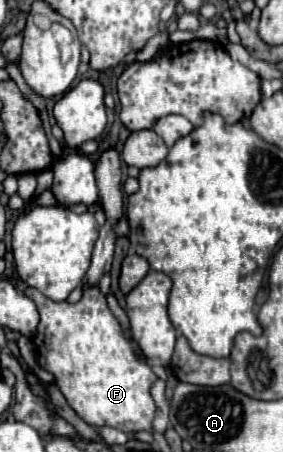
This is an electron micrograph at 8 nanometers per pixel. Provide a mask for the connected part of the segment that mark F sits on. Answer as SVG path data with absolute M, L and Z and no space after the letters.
M93 286L85 290L77 304L53 302L35 288L27 288L25 294L33 298L41 314L37 338L33 338L41 340L39 364L55 374L57 386L69 406L95 428L111 426L125 434L141 430L153 432L151 422L157 406L151 396L151 386L157 374L147 360L137 356L139 344L135 344L133 338L125 338L121 324L109 310L99 288Z

